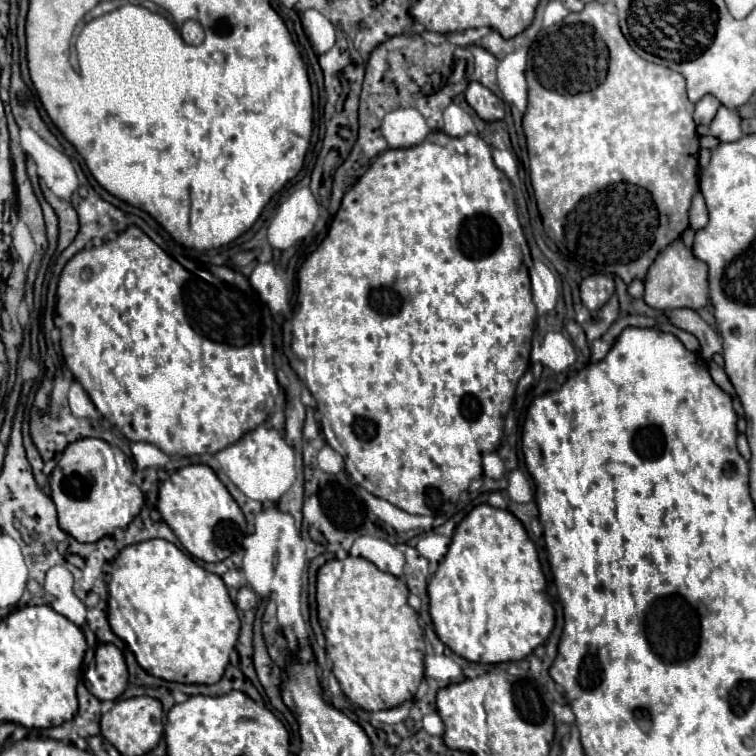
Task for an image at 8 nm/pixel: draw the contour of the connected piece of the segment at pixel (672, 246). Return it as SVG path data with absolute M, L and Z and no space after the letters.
M681 239L669 243L649 267L645 277L645 303L653 309L701 309L709 299L709 281L707 281L707 265L699 261L691 249L683 245Z

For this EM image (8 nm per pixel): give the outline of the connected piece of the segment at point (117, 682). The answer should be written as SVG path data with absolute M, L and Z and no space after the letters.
M105 643L97 647L94 660L88 665L84 674L87 689L101 701L117 699L128 687L128 668L123 653L115 645Z

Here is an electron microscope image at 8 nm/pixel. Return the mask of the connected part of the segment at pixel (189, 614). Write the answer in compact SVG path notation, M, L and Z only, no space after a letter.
M149 539L123 547L113 561L109 581L109 625L113 633L127 643L137 663L149 675L175 683L217 683L229 664L231 649L237 643L241 627L223 579L199 567L189 555L165 539Z

